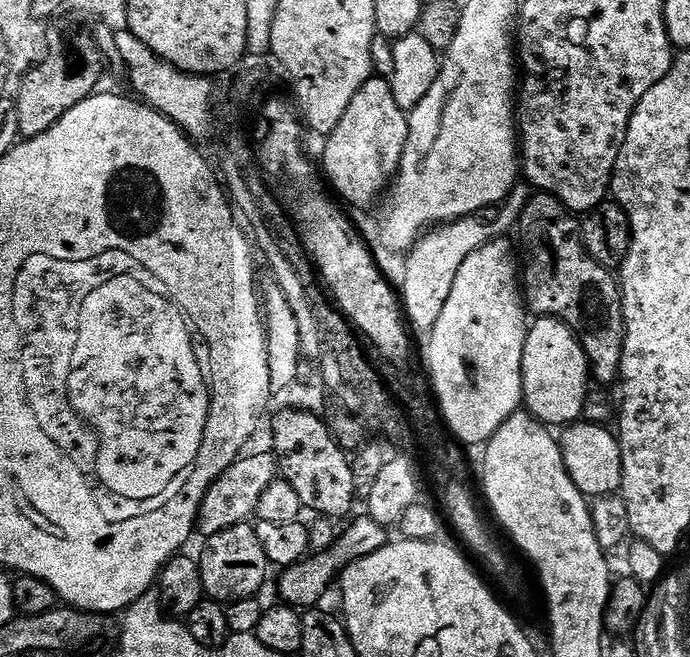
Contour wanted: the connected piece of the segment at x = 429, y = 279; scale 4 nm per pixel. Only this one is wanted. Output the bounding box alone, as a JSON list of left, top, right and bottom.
[398,210,513,334]

